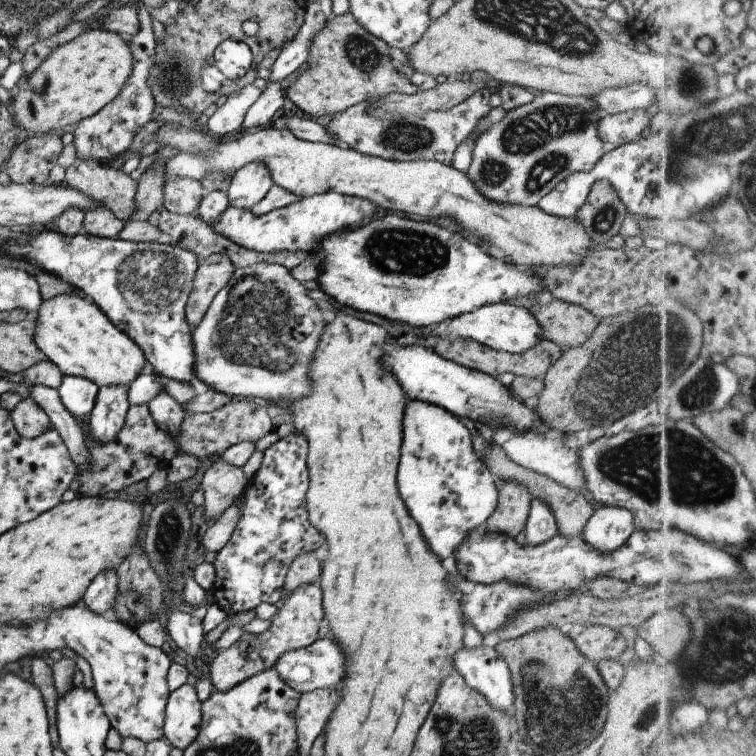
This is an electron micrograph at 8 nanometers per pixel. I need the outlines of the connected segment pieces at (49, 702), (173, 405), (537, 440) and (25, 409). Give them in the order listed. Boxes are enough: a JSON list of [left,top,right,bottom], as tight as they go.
[[31,657,59,751],[148,391,186,437],[492,427,585,491],[11,398,52,439]]

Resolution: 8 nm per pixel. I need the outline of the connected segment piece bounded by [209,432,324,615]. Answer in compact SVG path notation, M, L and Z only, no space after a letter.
M298 432L290 433L263 452L262 464L258 472L247 482L242 498L245 500L242 516L230 537L216 555L215 583L209 592L212 603L217 604L224 614L236 614L245 610L255 610L262 603L276 604L282 598L285 576L290 563L301 554L315 551L324 544L324 536L309 521L305 496L309 487L307 438Z

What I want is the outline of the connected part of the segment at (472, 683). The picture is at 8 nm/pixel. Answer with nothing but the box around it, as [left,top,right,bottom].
[453,645,515,716]

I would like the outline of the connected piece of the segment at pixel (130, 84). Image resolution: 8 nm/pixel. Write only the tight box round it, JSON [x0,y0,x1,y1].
[72,6,159,164]

